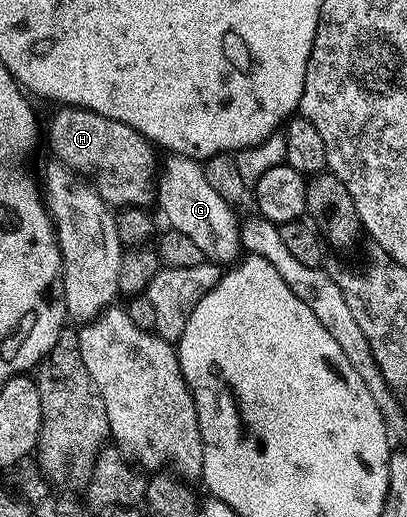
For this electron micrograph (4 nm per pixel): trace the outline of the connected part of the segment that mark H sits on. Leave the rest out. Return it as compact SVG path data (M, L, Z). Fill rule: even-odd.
M63 105L54 110L49 129L47 125L47 137L49 133L49 145L56 160L84 177L110 207L154 204L159 157L142 133L127 127L127 123L107 119L107 115L81 109L78 105Z

